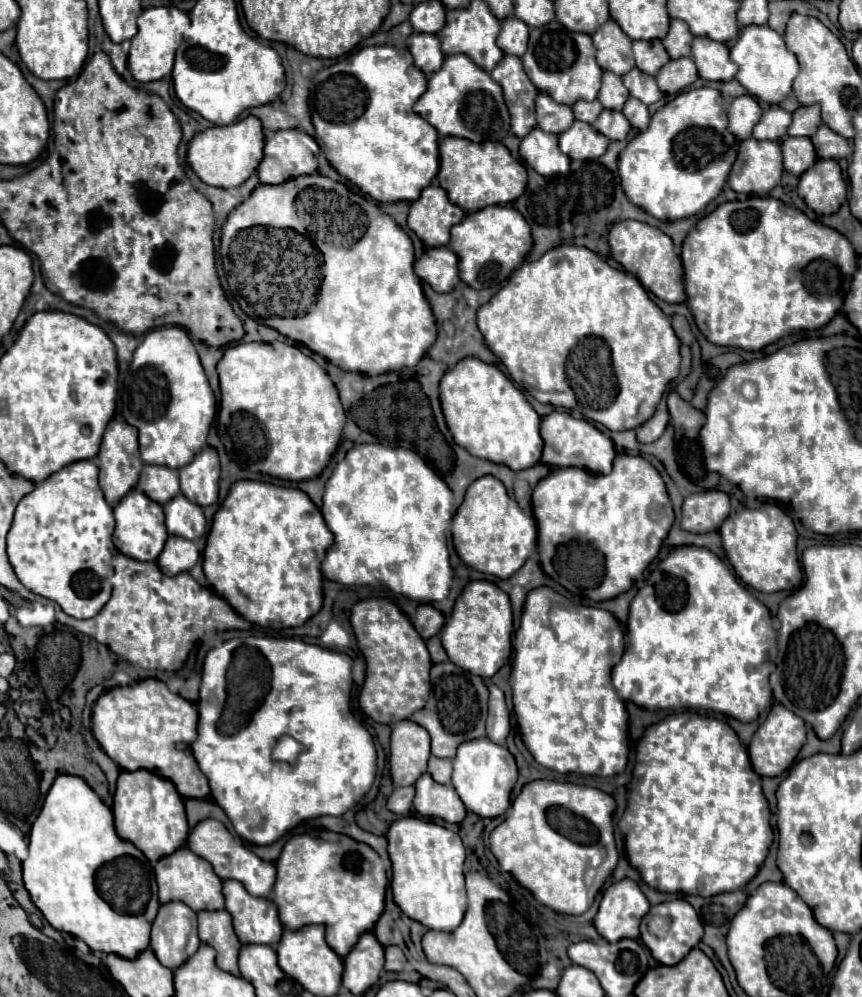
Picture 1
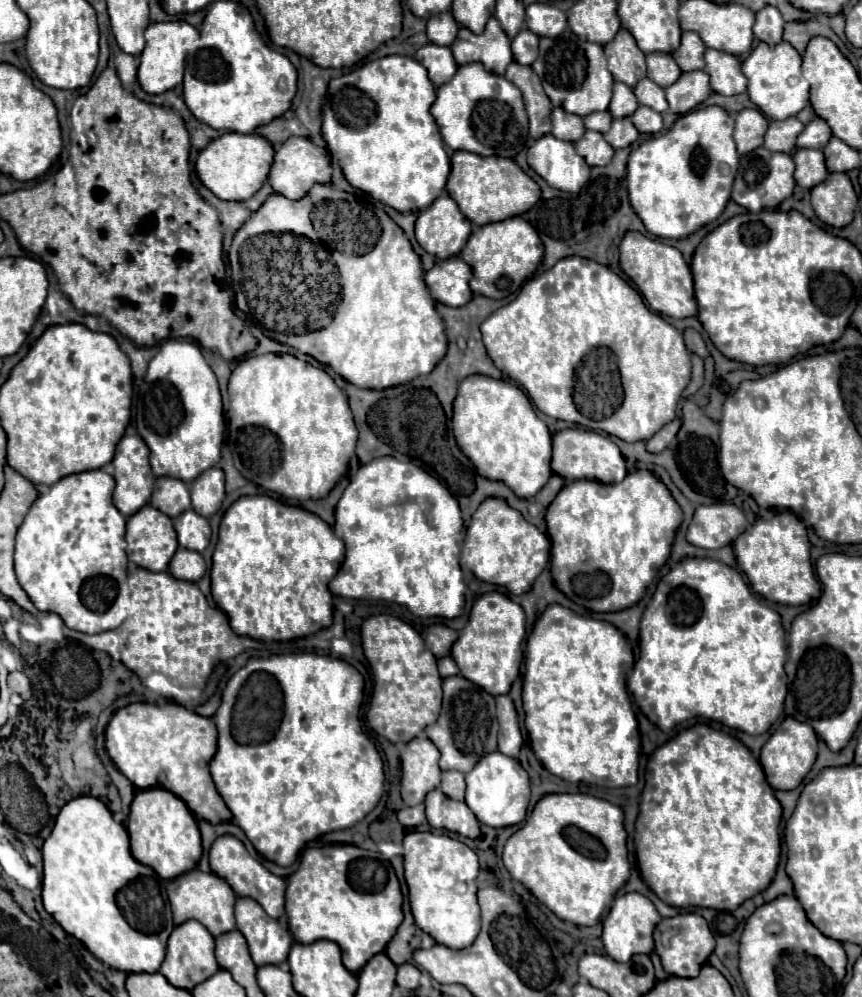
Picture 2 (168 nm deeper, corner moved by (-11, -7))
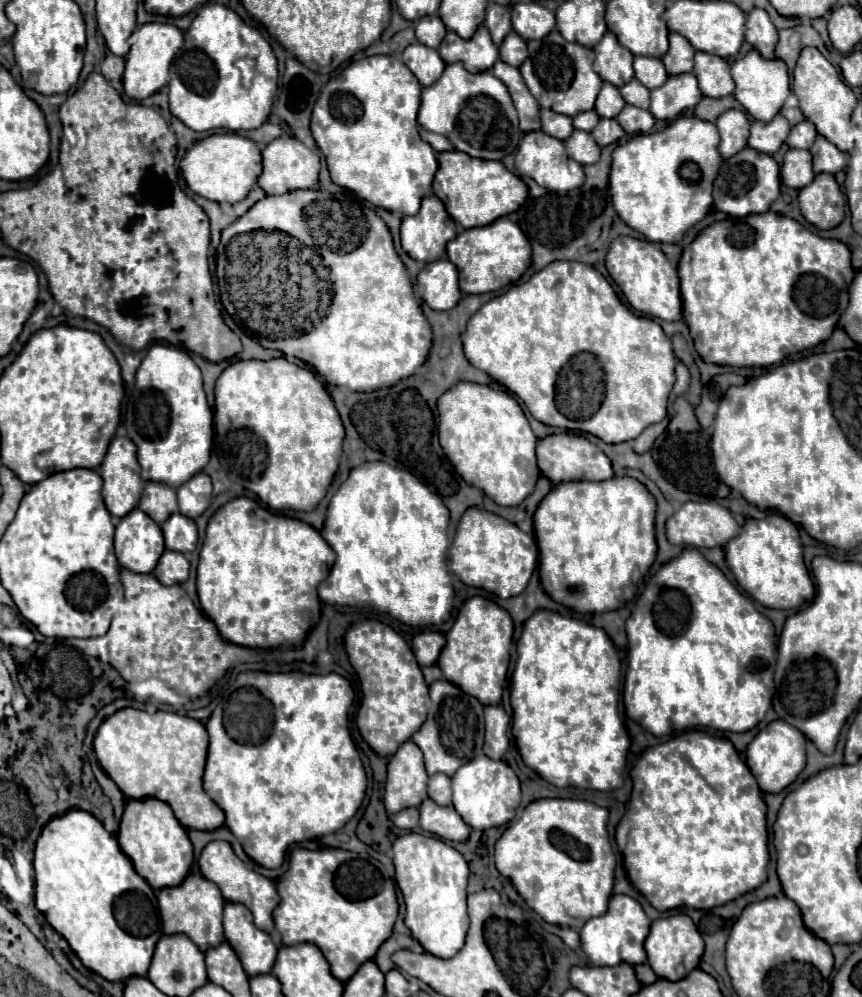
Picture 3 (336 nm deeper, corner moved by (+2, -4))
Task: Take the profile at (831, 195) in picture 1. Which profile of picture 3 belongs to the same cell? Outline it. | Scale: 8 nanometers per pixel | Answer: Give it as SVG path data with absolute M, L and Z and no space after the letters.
M818 173L810 185L800 189L800 211L818 229L832 229L844 219L846 197L834 175Z

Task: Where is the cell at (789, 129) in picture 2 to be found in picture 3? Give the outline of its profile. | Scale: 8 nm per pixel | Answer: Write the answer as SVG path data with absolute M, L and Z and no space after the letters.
M776 115L772 121L764 123L764 121L754 121L750 127L750 137L748 137L748 145L760 153L776 153L780 149L780 145L784 143L784 139L790 133L790 123L786 117Z

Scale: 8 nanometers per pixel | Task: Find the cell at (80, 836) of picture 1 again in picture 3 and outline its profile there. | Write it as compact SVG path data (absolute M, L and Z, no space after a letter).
M70 809L64 815L48 821L36 841L34 869L36 907L46 915L46 921L70 943L84 967L108 981L126 981L128 977L144 977L148 973L154 945L162 935L156 895L148 881L134 871L130 859L120 851L116 837L108 833L92 813Z

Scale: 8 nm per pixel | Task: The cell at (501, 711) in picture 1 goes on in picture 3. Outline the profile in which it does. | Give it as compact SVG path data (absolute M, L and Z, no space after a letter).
M500 705L484 707L486 717L486 739L484 739L484 753L492 759L502 759L504 751L508 749L508 725L510 717Z

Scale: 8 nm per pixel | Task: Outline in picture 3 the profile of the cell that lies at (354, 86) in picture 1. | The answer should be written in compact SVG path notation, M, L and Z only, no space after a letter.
M392 55L364 57L350 63L338 77L332 77L322 87L310 121L312 135L326 157L332 181L344 189L354 191L358 197L370 201L372 205L392 213L418 213L422 197L432 193L432 179L438 171L436 151L418 135L418 107L420 83L416 77L412 77L412 71Z

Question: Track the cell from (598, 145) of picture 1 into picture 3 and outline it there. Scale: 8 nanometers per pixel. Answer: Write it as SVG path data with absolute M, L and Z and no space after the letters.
M574 131L566 141L566 153L568 157L576 159L580 165L590 165L596 163L600 159L600 147L596 145L596 141L592 139L590 133L584 131Z

